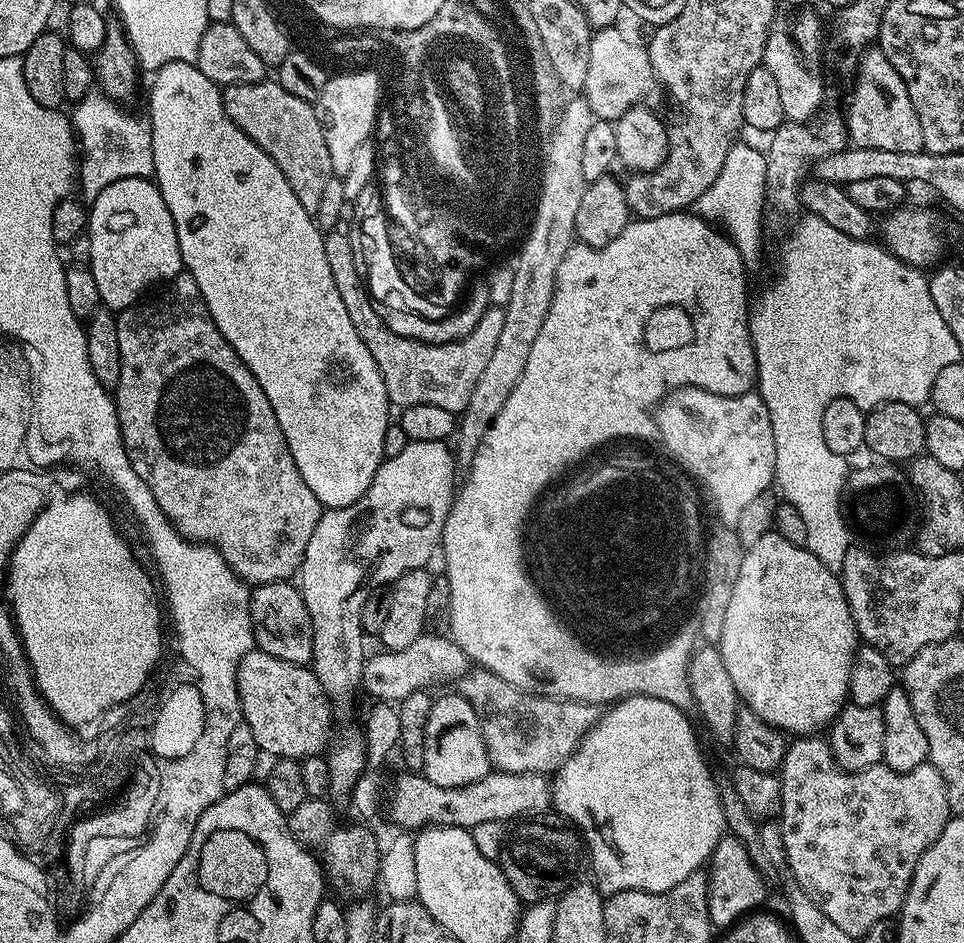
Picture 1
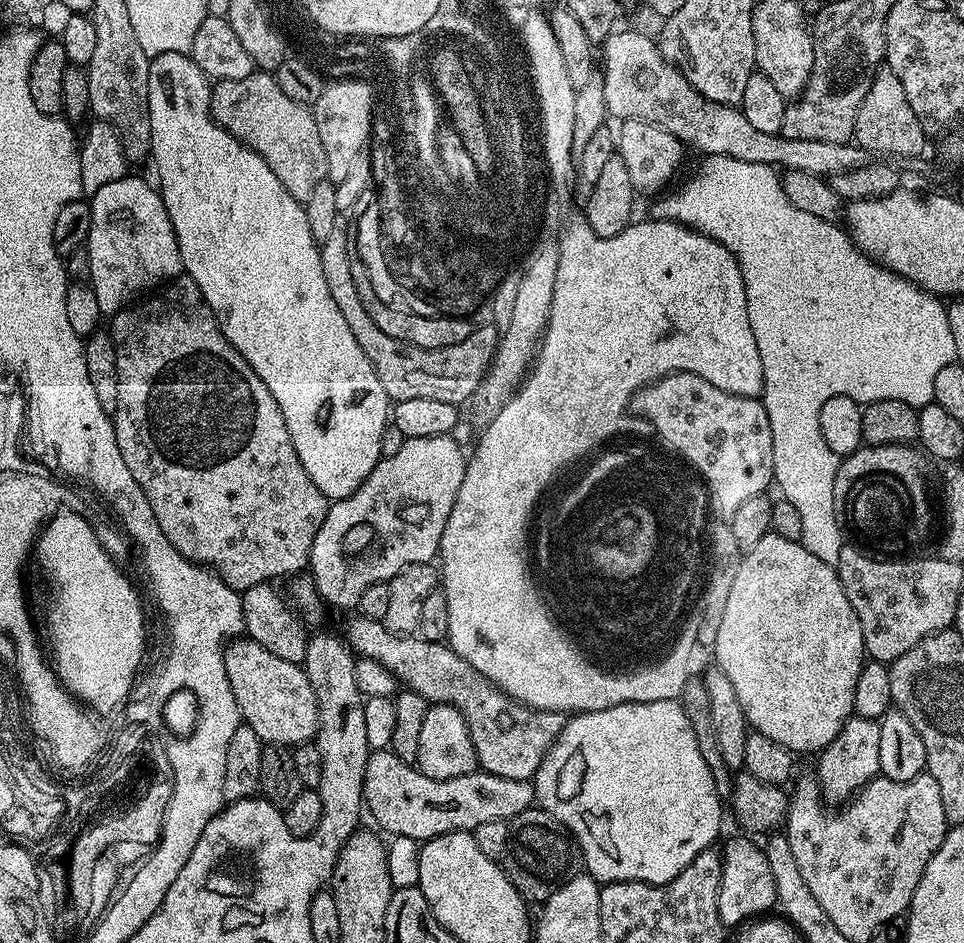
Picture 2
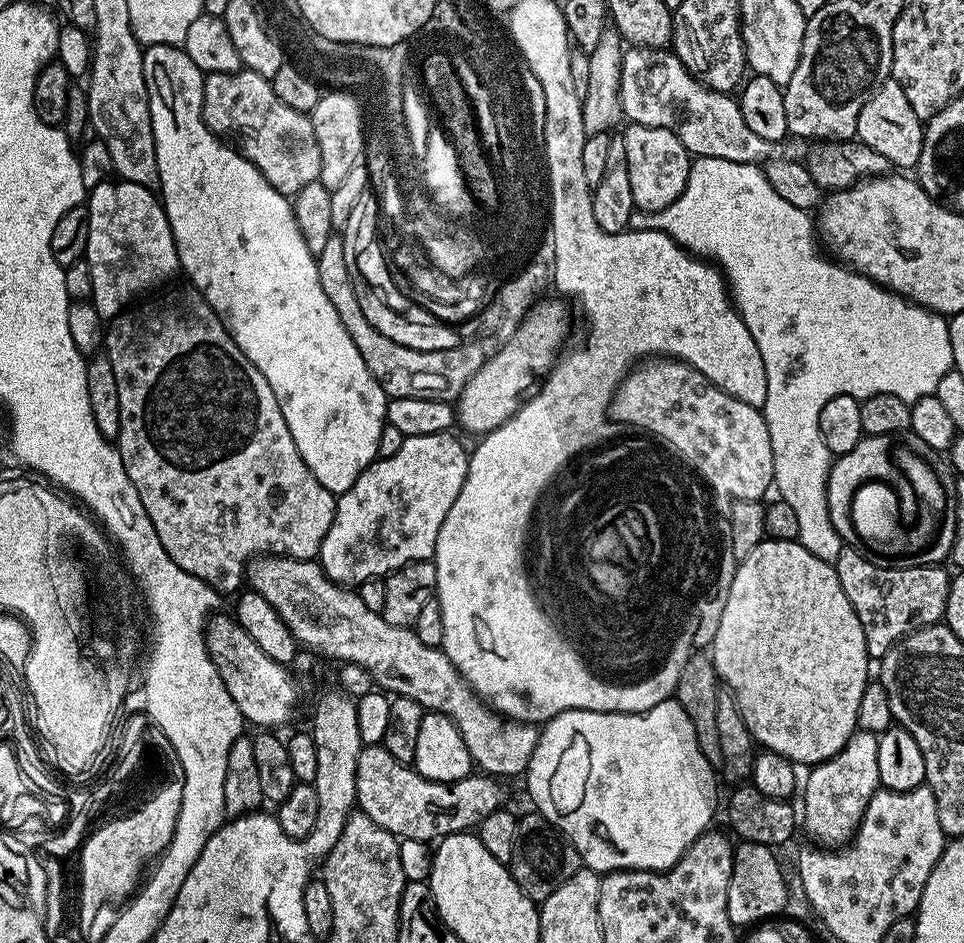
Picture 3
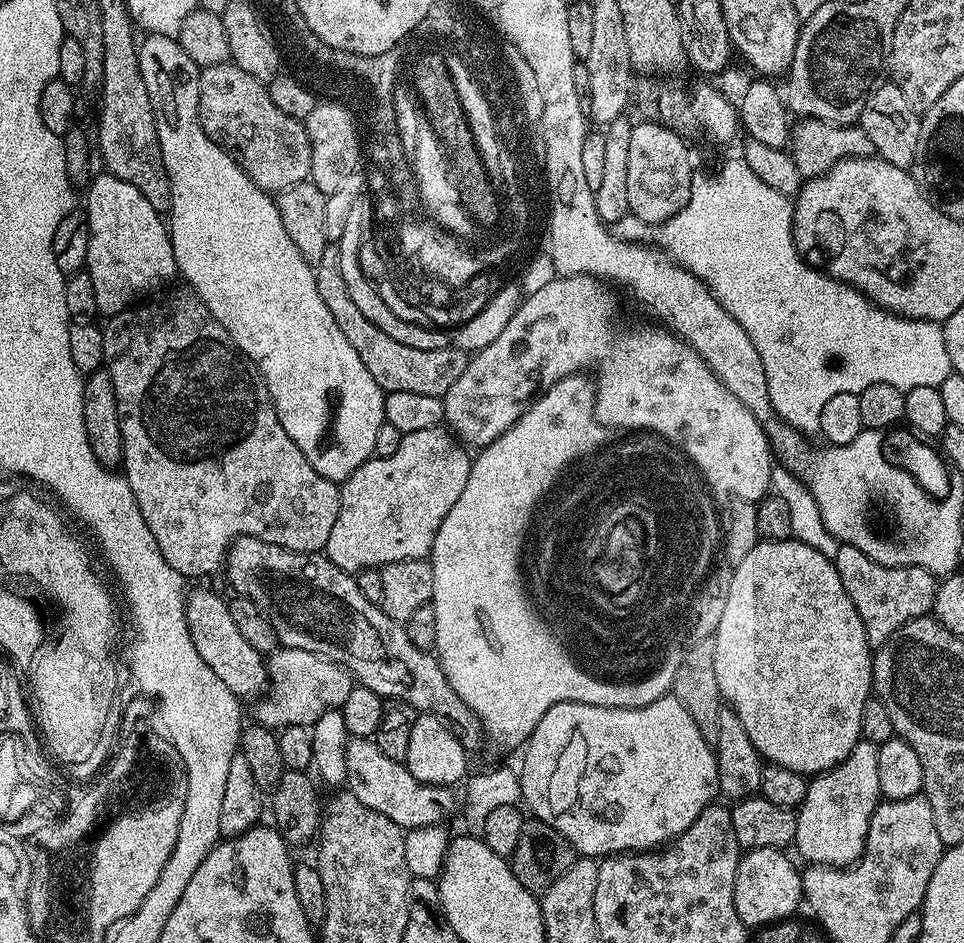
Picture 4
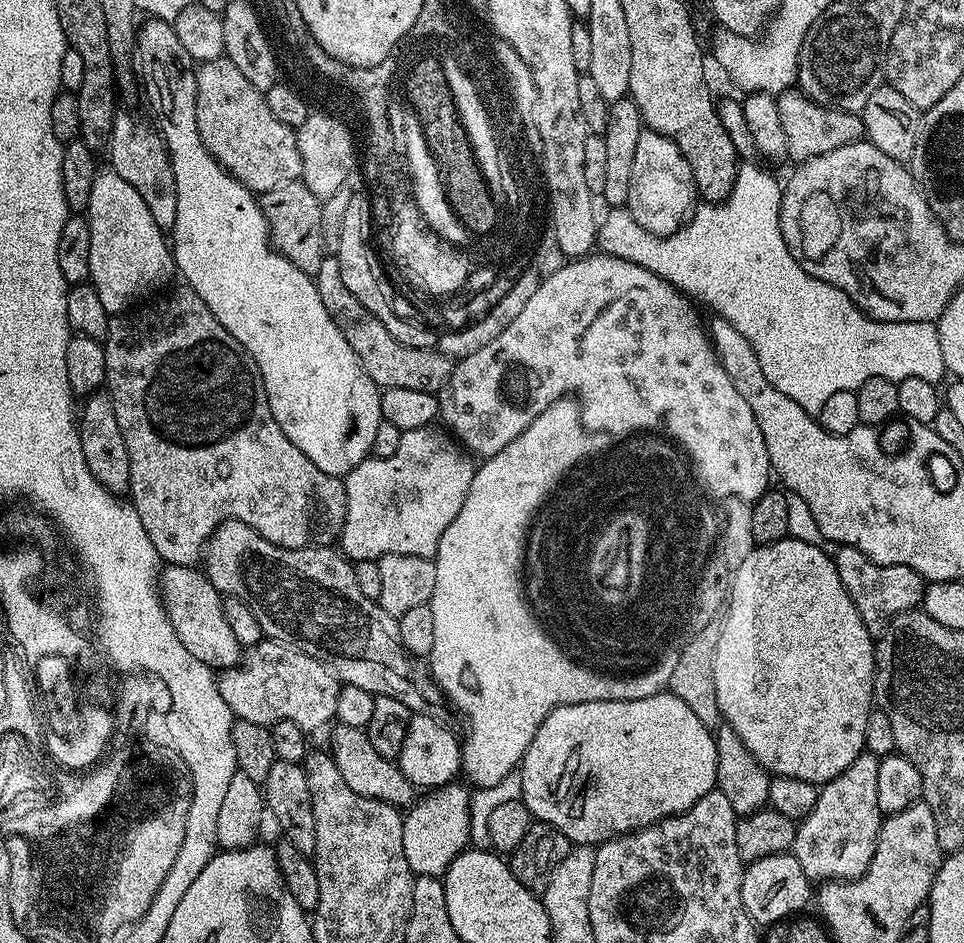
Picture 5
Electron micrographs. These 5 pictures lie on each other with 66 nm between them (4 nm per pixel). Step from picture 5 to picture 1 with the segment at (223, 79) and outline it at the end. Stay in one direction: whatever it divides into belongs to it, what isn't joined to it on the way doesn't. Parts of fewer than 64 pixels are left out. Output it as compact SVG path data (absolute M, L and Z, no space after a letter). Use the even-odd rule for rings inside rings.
M272 78L249 84L230 84L223 89L226 114L248 137L286 174L286 182L298 194L298 202L306 211L315 213L322 199L322 190L334 173L330 166L330 150L326 150L326 138L322 138L322 126L318 122L315 107L302 98L294 98L290 90L283 88Z

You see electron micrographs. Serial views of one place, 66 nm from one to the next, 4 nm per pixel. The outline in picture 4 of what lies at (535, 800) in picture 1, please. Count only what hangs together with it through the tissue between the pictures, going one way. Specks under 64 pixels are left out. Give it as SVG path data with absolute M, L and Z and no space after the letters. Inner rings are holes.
M353 736L349 739L348 745L346 746L346 774L348 775L348 779L346 781L347 791L352 792L354 794L354 798L358 798L358 802L362 802L362 806L370 806L372 810L378 810L380 814L386 814L386 818L390 818L390 822L394 822L400 828L405 830L425 828L431 824L443 825L445 823L444 819L446 819L447 816L455 810L455 808L456 811L458 808L458 796L456 798L455 794L452 793L455 791L453 791L451 787L442 784L423 784L422 782L418 782L418 778L414 778L414 774L410 774L410 770L403 762L395 760L394 758L386 758L386 754L382 754L382 750L378 750L375 739L366 736Z

